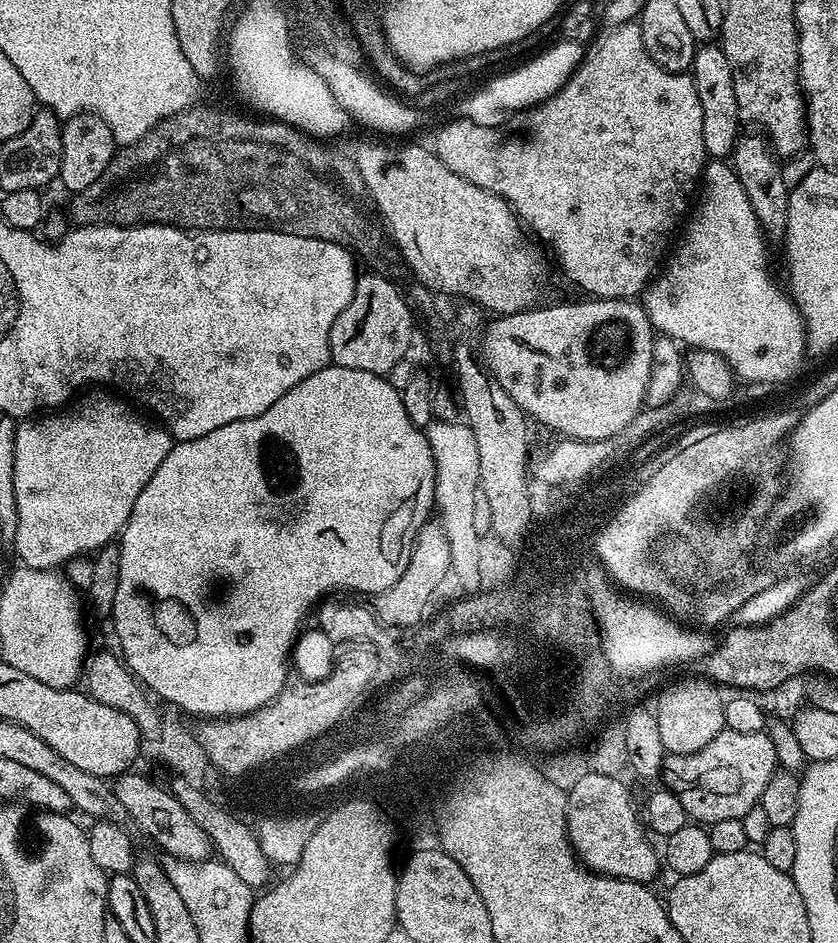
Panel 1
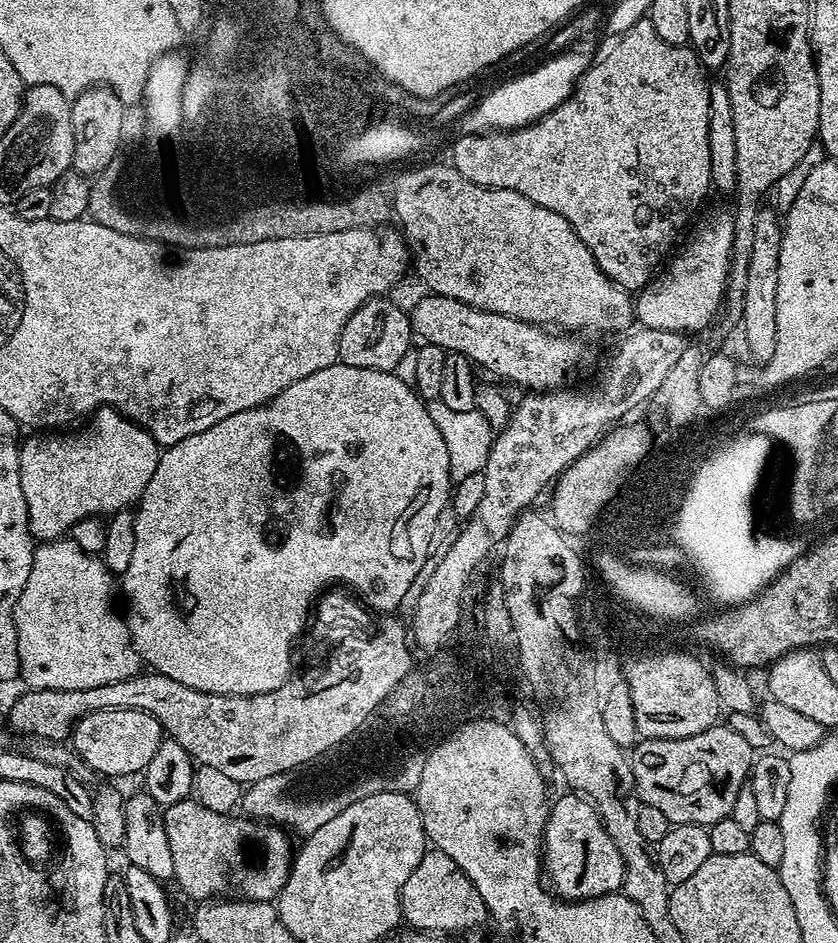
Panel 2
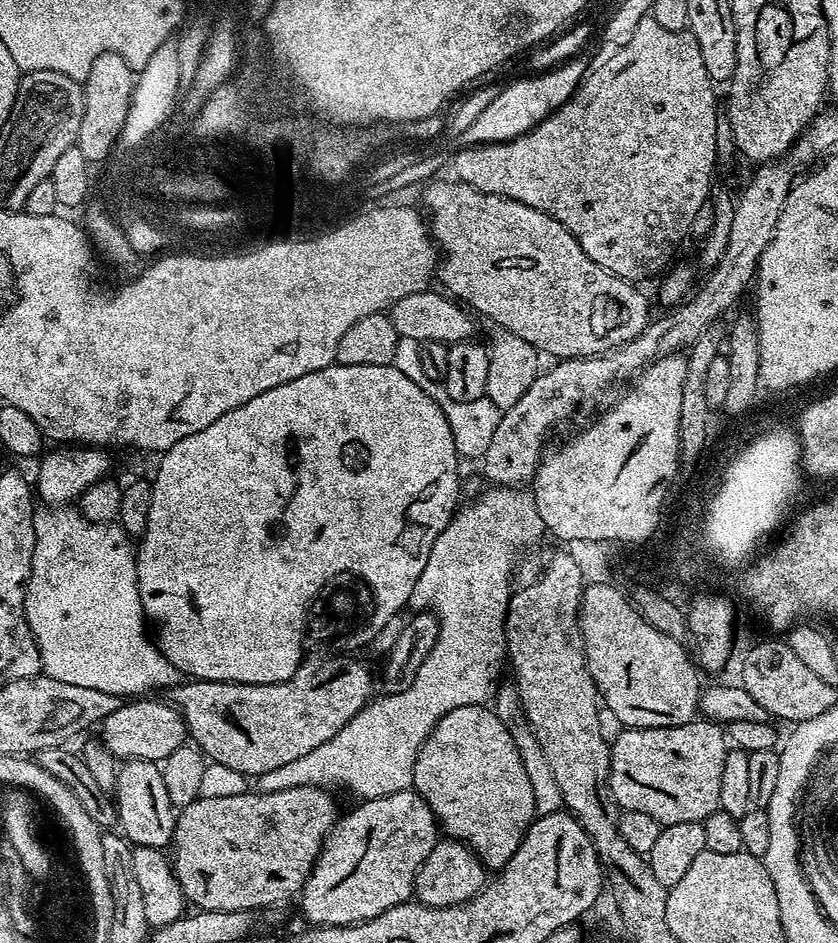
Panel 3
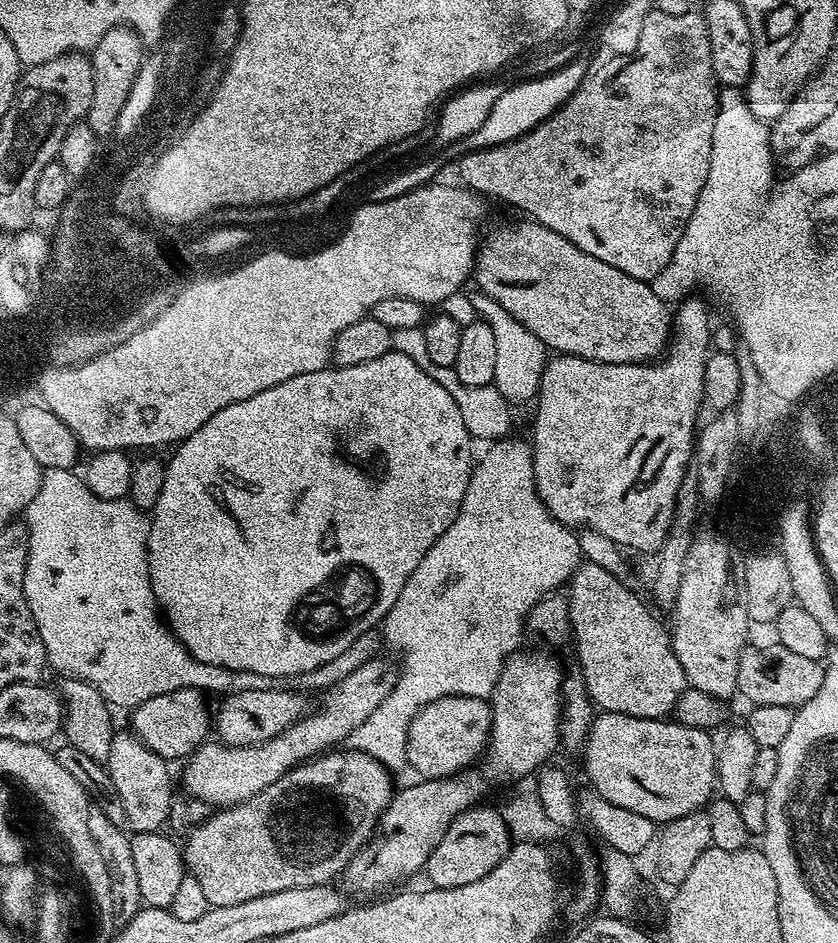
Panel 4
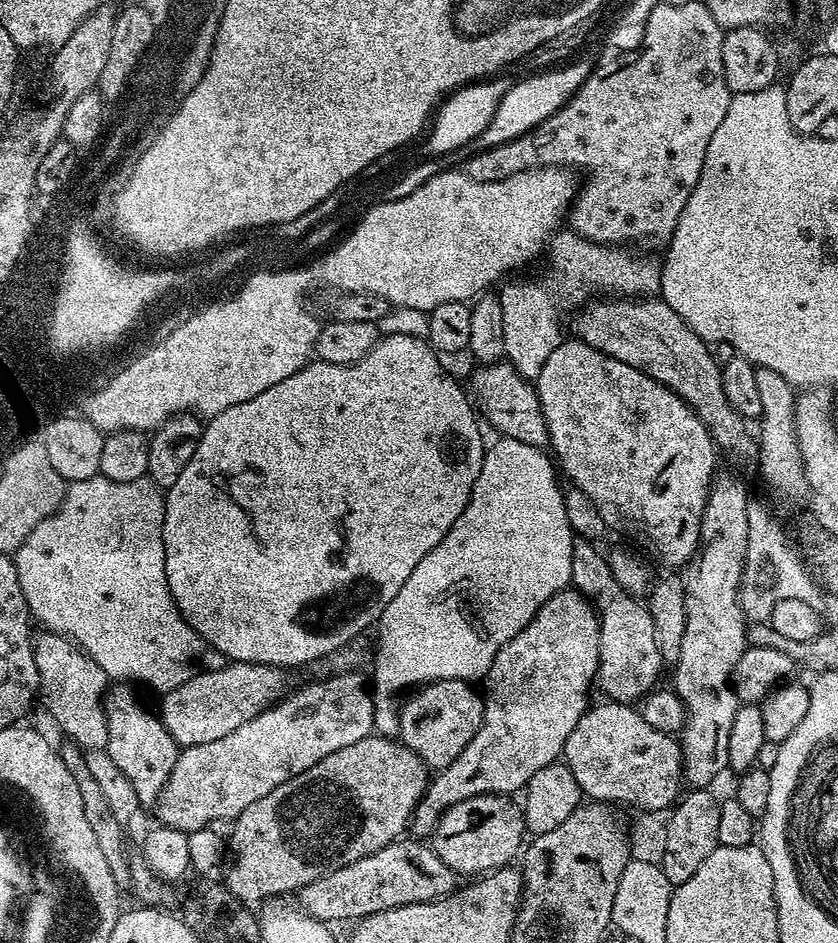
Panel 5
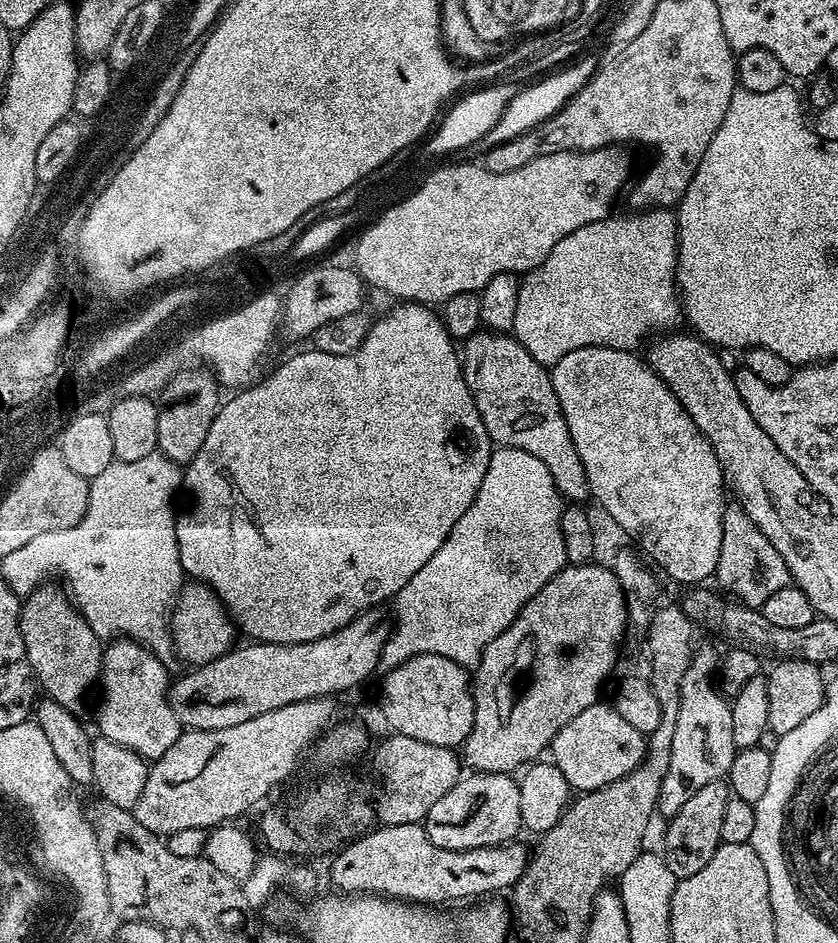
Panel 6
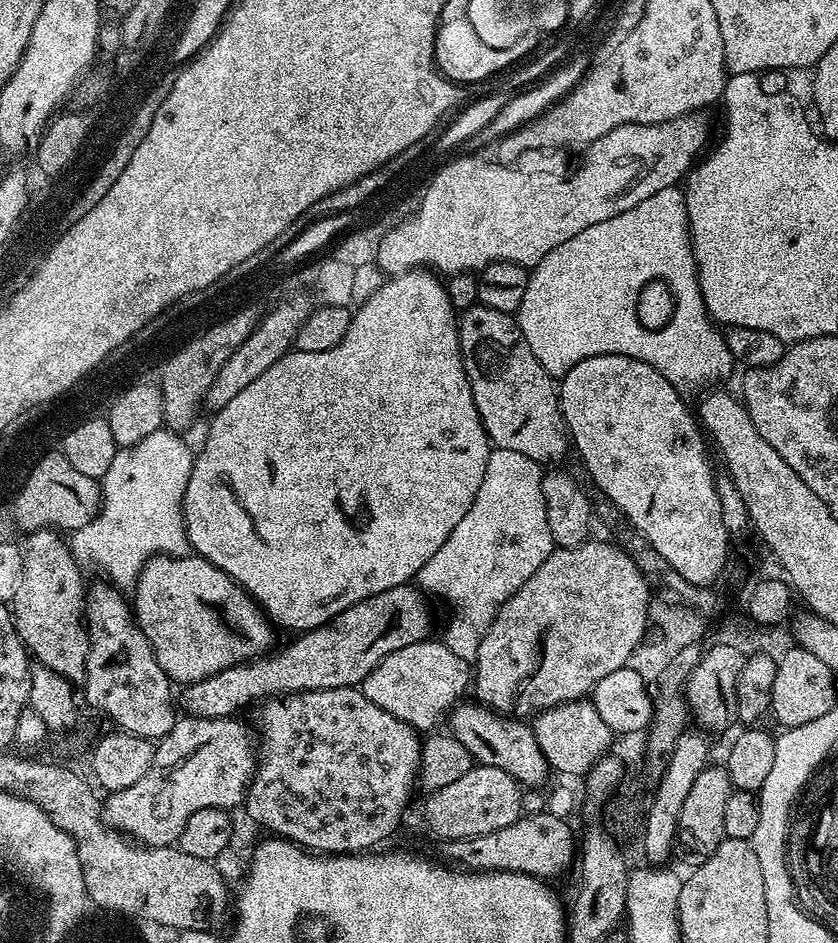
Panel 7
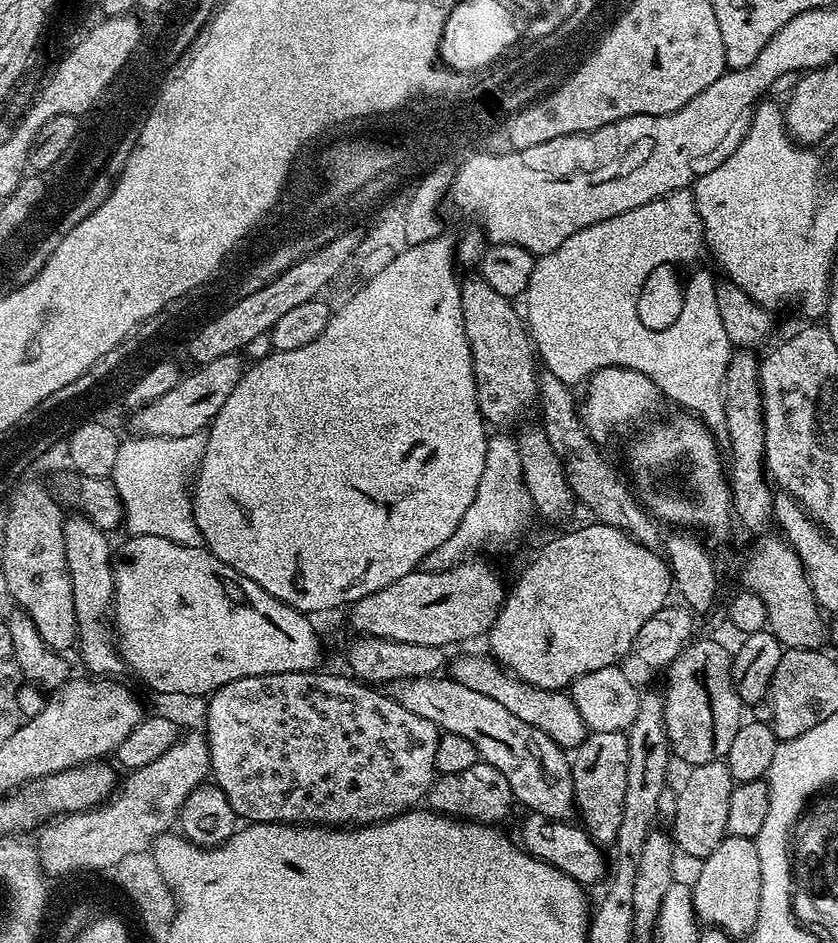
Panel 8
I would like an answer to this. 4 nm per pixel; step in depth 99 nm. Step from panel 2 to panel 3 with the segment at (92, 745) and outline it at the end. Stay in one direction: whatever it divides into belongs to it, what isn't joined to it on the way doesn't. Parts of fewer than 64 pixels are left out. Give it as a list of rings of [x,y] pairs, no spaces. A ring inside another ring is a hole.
[[[136,698],[131,702],[121,703],[120,708],[114,710],[114,714],[110,714],[99,725],[99,739],[102,741],[104,747],[121,761],[155,760],[163,762],[168,755],[186,744],[188,727],[184,725],[184,715],[180,713],[179,708],[173,706],[171,703],[165,702],[163,704],[160,700],[152,699],[156,698]]]

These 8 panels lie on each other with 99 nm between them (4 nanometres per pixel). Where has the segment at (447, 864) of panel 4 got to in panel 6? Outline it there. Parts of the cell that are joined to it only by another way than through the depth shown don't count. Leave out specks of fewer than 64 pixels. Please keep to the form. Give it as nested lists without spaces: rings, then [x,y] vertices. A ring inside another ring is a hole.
[[[472,772],[460,780],[430,809],[422,827],[442,850],[474,850],[482,846],[511,844],[522,832],[522,809],[518,798],[519,783],[506,772]]]

